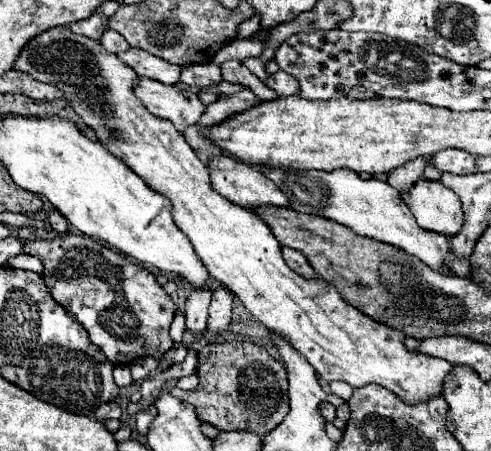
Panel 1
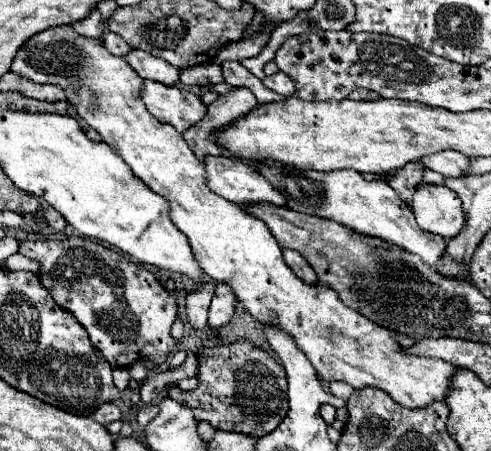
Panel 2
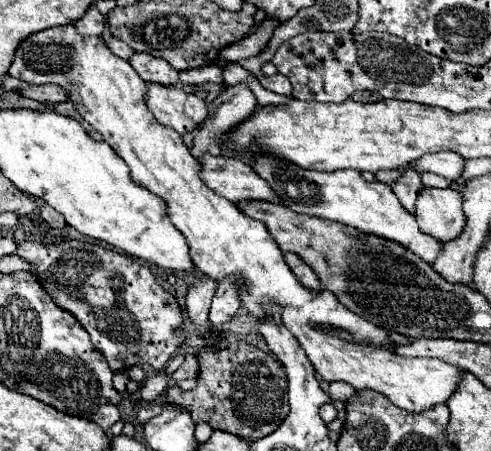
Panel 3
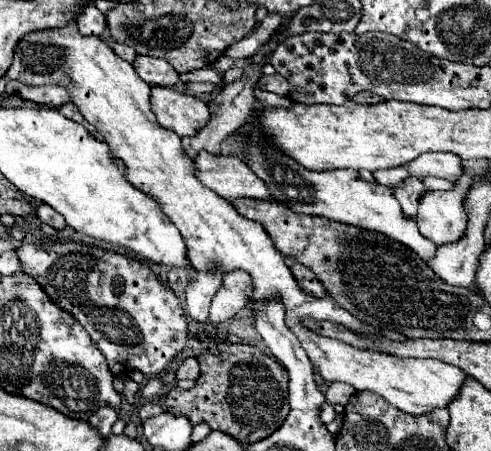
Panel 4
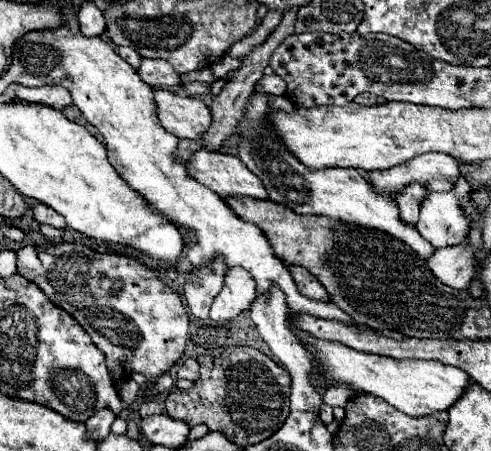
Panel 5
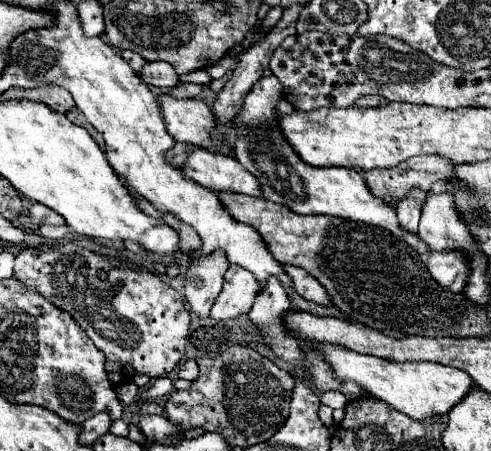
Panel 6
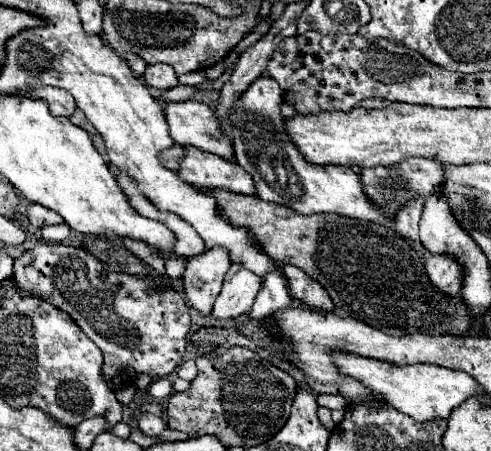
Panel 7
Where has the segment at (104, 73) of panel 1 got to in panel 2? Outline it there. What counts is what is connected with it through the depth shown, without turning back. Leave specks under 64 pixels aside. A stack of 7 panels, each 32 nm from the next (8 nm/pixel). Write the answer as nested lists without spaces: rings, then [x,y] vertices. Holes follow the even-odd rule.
[[[70,28],[46,30],[32,36],[28,40],[28,46],[20,48],[10,70],[30,78],[32,82],[60,86],[66,92],[68,102],[80,114],[80,118],[102,136],[102,140],[130,166],[130,170],[152,192],[168,198],[172,206],[170,218],[176,224],[176,228],[188,236],[192,252],[200,262],[200,266],[204,266],[204,272],[212,280],[228,284],[238,296],[238,300],[244,304],[244,308],[256,320],[260,320],[266,326],[274,326],[278,330],[288,332],[294,338],[296,346],[306,354],[310,364],[316,368],[320,378],[324,378],[326,382],[342,380],[352,388],[364,388],[364,386],[382,388],[390,396],[394,396],[396,402],[408,408],[428,406],[430,400],[442,400],[446,396],[450,378],[454,376],[456,368],[450,362],[444,362],[440,358],[408,356],[398,342],[398,332],[388,330],[380,324],[374,324],[354,308],[344,306],[344,302],[338,298],[338,294],[332,288],[320,282],[308,284],[300,280],[286,266],[282,258],[282,248],[276,244],[276,238],[272,238],[272,232],[268,230],[268,226],[260,218],[254,218],[252,214],[244,212],[244,208],[240,208],[238,204],[228,202],[226,198],[218,196],[208,188],[204,164],[194,156],[194,152],[182,138],[182,134],[176,132],[176,128],[172,128],[170,124],[156,120],[146,110],[144,102],[138,98],[138,92],[142,88],[142,78],[120,56],[110,54],[100,40],[82,38]]]

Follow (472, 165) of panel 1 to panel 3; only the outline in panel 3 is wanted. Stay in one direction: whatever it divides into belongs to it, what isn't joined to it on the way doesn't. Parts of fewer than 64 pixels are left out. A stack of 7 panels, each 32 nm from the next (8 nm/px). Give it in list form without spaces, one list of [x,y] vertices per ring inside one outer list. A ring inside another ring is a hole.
[[[434,152],[434,154],[424,154],[420,160],[412,162],[414,168],[420,168],[422,172],[434,172],[444,176],[446,180],[458,180],[464,172],[464,158],[456,152]]]

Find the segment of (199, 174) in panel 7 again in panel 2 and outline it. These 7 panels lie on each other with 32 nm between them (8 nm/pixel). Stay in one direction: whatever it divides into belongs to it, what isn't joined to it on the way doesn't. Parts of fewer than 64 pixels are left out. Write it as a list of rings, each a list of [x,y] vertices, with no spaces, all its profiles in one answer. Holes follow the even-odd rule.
[[[210,156],[206,162],[208,186],[238,206],[250,204],[276,204],[286,206],[286,198],[258,172],[254,166],[242,162],[240,158]]]

